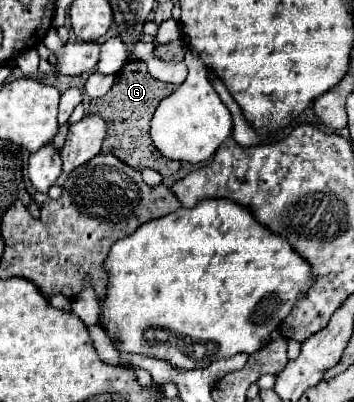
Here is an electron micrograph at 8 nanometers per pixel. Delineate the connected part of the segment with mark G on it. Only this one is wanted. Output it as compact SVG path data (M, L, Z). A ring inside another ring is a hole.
M139 59L127 61L123 65L123 69L117 73L117 79L115 79L115 85L111 87L111 91L99 99L91 99L91 103L89 103L89 115L99 115L107 123L107 137L103 141L101 153L113 153L115 157L119 157L123 163L131 165L133 169L151 167L151 169L159 171L163 177L175 175L181 169L181 163L169 161L163 155L159 155L159 151L153 147L151 135L149 135L149 123L151 123L151 117L153 117L159 101L165 99L167 95L171 95L173 89L175 87L171 83L163 83L163 81L157 81L155 77L151 77L145 61L139 61Z

